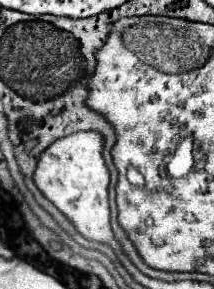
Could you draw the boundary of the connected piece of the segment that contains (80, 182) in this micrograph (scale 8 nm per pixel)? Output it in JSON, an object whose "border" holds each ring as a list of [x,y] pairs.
{"border":[[[77,132],[63,140],[51,144],[39,158],[33,172],[33,182],[41,194],[67,216],[75,230],[87,238],[113,248],[113,252],[123,252],[119,242],[113,238],[109,226],[109,170],[101,156],[103,138],[97,132]]]}

